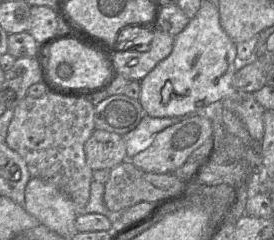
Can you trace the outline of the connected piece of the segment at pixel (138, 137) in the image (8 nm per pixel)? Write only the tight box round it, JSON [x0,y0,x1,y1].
[122,113,209,160]

